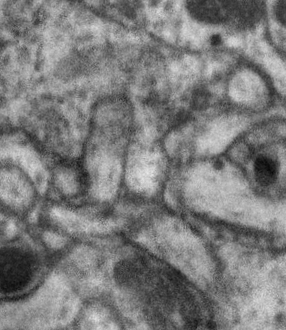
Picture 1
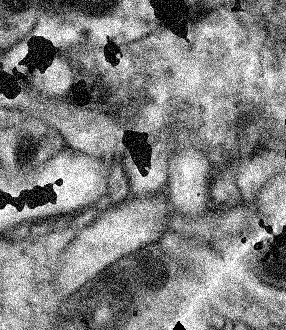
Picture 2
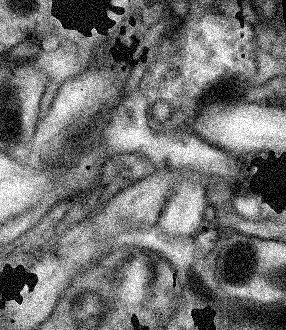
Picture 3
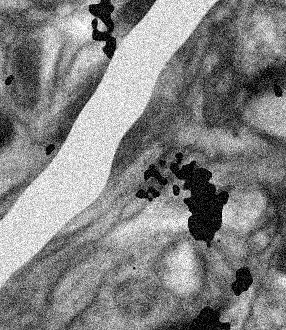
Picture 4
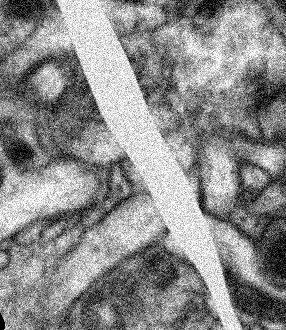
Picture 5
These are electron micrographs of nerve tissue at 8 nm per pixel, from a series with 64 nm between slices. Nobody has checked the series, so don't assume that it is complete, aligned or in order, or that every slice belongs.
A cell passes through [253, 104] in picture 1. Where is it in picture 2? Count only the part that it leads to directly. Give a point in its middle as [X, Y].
[53, 77]

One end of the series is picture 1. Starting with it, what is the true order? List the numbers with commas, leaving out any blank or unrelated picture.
1, 2, 5, 3, 4

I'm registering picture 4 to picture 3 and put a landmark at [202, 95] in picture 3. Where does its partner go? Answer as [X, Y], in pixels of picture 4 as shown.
[250, 84]

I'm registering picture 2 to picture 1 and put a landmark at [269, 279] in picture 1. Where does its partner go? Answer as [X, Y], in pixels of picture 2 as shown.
[14, 267]

